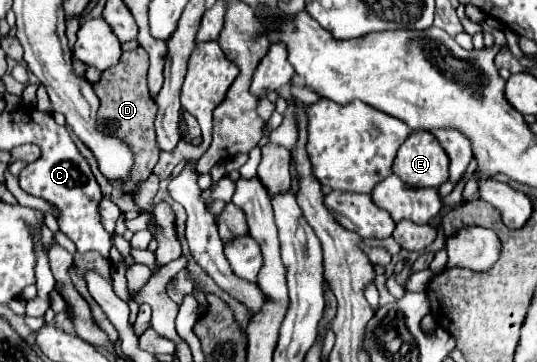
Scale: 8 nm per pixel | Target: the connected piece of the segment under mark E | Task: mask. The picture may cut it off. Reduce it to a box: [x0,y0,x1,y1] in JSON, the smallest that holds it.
[394,131,448,187]

